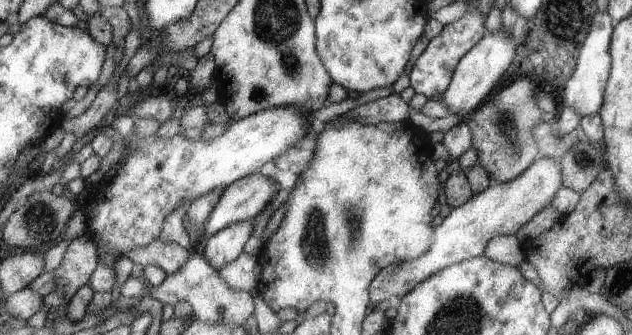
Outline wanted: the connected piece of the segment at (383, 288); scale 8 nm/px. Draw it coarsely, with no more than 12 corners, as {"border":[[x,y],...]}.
{"border":[[540,157],[492,182],[434,228],[422,256],[391,264],[369,287],[377,305],[518,234],[563,187]]}

